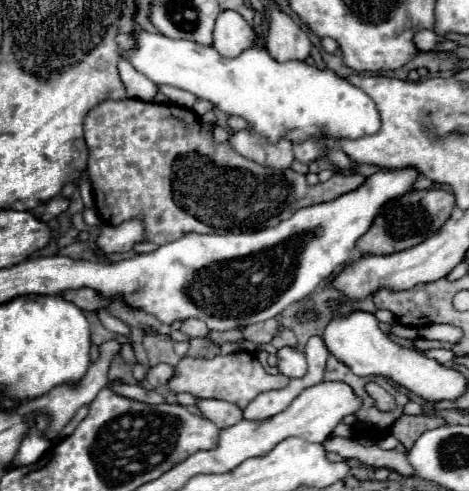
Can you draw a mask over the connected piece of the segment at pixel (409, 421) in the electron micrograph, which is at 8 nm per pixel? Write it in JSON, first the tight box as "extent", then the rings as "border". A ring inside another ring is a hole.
{"extent":[392,414,446,452],"border":[[[420,414],[420,416],[402,416],[394,426],[392,426],[392,436],[396,440],[402,442],[402,446],[406,448],[406,452],[414,446],[414,442],[430,428],[438,428],[438,426],[444,426],[446,420],[432,414]]]}

